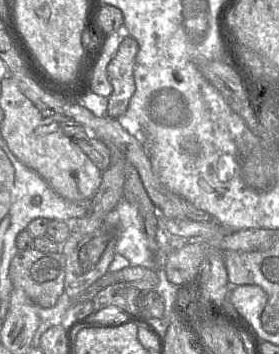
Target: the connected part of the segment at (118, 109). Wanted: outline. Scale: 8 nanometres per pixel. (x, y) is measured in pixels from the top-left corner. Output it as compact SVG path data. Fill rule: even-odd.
M126 35L107 66L107 76L112 92L107 98L106 115L119 118L124 115L135 91L134 66L139 50L137 41Z

